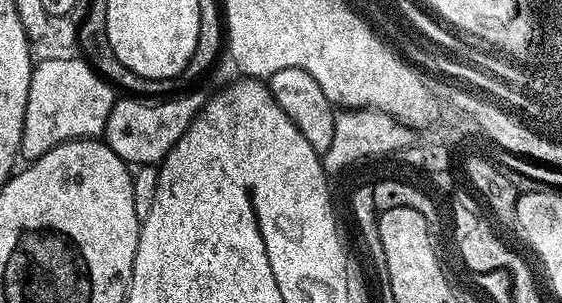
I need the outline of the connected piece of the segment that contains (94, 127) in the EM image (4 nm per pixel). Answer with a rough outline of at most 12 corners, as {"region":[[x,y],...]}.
{"region":[[85,60],[35,64],[21,156],[105,134],[115,90]]}

